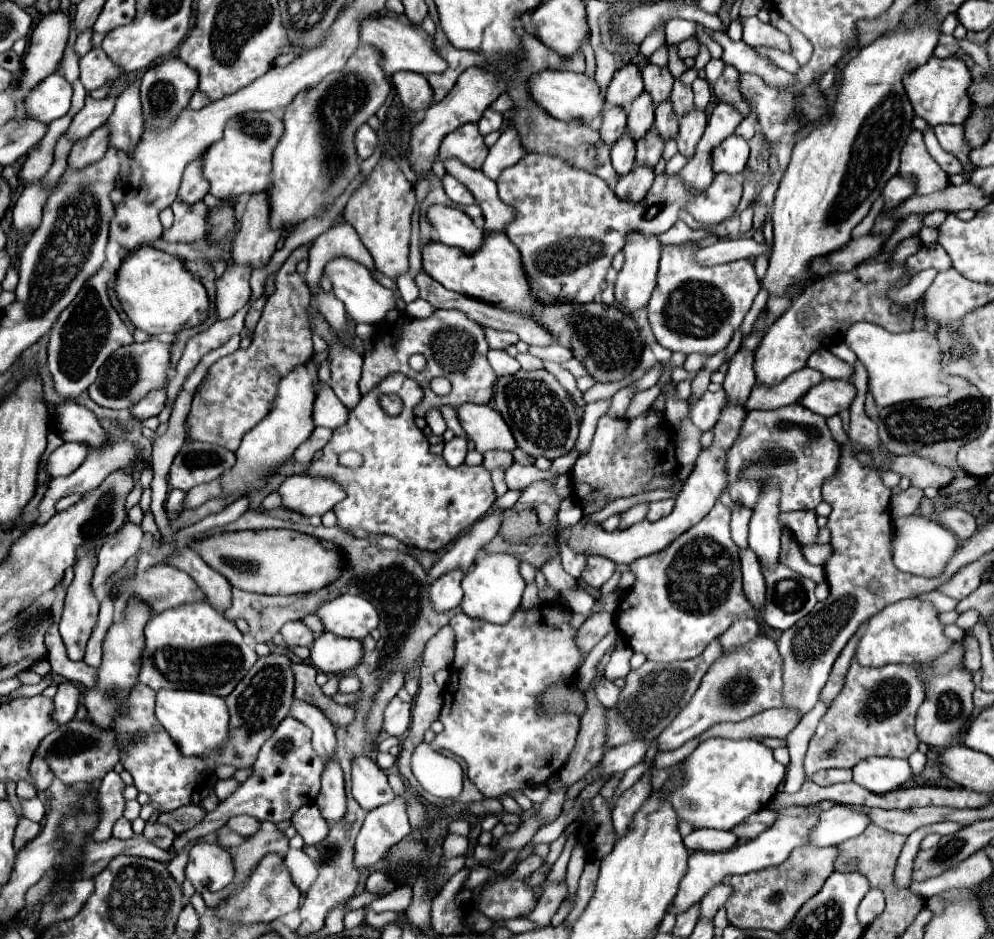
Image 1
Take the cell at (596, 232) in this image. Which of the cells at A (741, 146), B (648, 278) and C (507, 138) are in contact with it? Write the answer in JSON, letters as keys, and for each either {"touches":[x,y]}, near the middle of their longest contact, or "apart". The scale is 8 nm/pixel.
{"A":{"touches":[724,173]},"B":{"touches":[641,234]},"C":{"touches":[511,165]}}

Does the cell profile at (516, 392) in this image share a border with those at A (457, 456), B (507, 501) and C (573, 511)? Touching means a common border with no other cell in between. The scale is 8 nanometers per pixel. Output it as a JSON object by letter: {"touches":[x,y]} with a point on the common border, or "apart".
{"A":"apart","B":"apart","C":"apart"}

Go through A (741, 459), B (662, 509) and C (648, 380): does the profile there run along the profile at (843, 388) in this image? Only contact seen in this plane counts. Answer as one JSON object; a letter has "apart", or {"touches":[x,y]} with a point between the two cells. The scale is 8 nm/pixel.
{"A":{"touches":[811,410]},"B":"apart","C":"apart"}

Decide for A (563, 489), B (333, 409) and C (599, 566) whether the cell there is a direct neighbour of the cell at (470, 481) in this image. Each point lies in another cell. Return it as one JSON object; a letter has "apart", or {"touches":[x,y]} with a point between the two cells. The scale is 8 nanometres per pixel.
{"A":"apart","B":{"touches":[344,420]},"C":"apart"}

